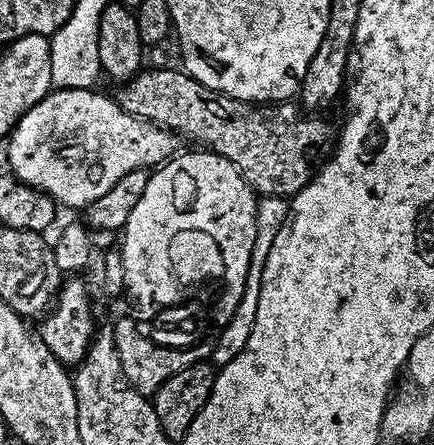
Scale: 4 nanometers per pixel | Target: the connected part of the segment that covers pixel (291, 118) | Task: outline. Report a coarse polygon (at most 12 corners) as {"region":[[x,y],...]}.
{"region":[[140,69],[119,107],[204,142],[290,199],[332,145],[294,101],[242,102]]}

